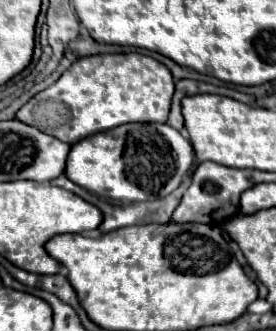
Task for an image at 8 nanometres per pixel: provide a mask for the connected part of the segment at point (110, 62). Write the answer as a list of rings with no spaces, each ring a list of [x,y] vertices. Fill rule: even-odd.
[[[139,52],[85,56],[79,58],[53,86],[33,96],[17,112],[17,118],[49,136],[75,144],[85,136],[127,122],[165,122],[171,110],[173,90],[171,72],[151,56]]]

